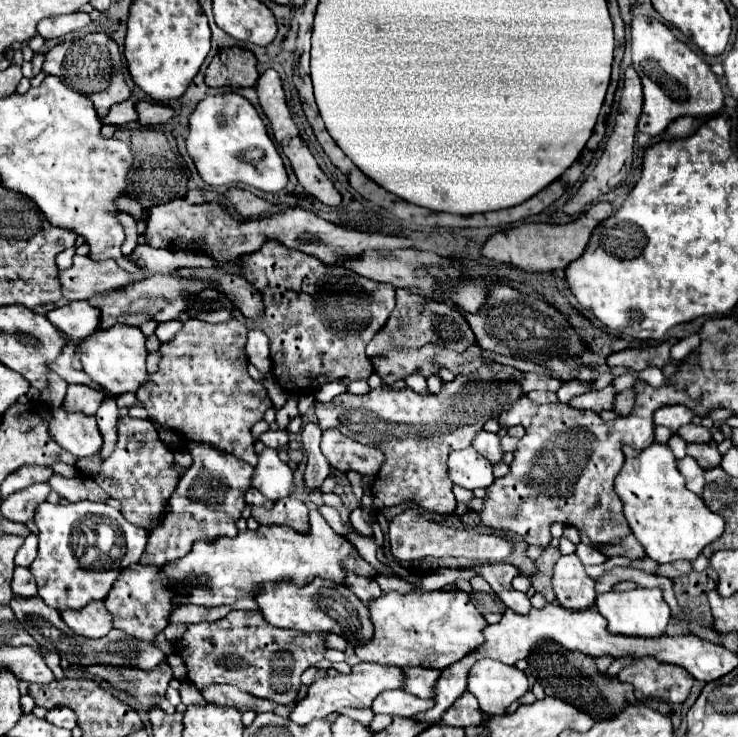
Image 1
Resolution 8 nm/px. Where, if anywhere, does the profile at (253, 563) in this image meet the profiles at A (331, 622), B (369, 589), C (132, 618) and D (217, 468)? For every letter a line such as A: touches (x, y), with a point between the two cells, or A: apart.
A: touches (298, 583)
B: touches (355, 573)
C: touches (162, 574)
D: touches (193, 543)

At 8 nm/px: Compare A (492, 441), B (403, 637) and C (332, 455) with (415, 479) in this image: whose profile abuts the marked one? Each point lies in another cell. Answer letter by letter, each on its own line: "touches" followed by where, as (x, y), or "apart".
A: touches (475, 436)
B: apart
C: touches (362, 443)

